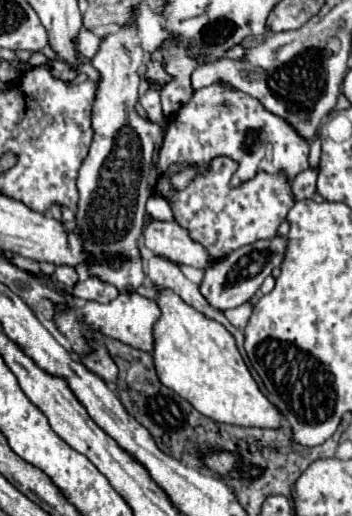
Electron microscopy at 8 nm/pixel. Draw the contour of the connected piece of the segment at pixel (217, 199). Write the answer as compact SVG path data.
M212 158L208 174L194 178L184 190L176 190L172 202L168 202L176 224L188 230L190 238L208 250L210 262L226 258L234 250L256 240L274 238L280 222L296 202L292 198L292 182L280 178L280 174L256 174L256 178L240 186L230 186L234 172L236 162L232 162L232 158Z

